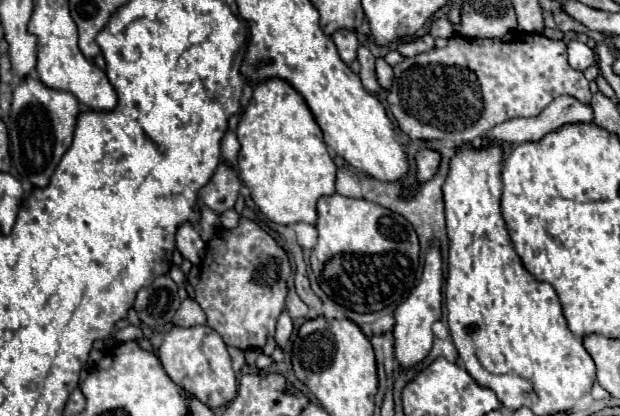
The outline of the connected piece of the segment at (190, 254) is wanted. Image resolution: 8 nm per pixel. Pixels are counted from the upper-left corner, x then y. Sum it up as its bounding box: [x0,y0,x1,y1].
[176,224,206,266]

